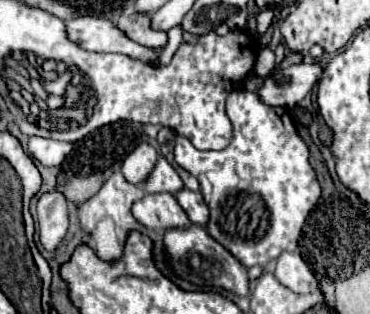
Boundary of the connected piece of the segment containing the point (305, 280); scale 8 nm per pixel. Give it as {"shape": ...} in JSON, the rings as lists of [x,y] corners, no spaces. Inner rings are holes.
{"shape":[[[282,252],[282,256],[278,256],[276,278],[296,294],[318,290],[318,280],[298,252]]]}

